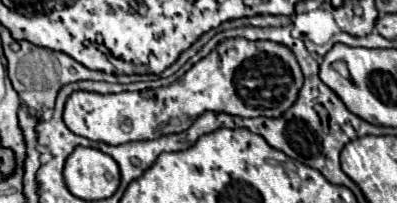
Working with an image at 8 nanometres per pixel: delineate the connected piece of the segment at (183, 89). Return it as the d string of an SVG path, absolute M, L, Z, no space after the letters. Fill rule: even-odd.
M235 38L221 42L207 58L197 62L183 78L169 86L103 96L81 90L73 92L65 104L63 120L77 136L119 146L125 142L153 140L167 134L185 132L197 116L205 112L223 112L241 118L281 118L281 114L297 102L301 86L301 68L287 46ZM123 122L131 122L129 132L121 128Z

